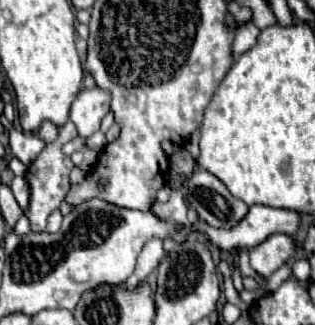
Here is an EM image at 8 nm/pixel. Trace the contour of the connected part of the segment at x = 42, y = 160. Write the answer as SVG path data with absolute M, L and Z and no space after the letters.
M67 122L63 128L59 128L59 136L55 142L47 144L41 154L37 156L35 162L31 162L31 166L27 168L25 172L25 180L29 184L29 190L31 190L31 198L29 198L29 208L27 208L27 218L31 222L31 230L33 232L43 232L45 230L45 222L47 222L47 216L59 208L59 204L65 200L69 188L71 188L71 180L69 180L69 172L73 170L73 162L67 154L63 154L63 144L73 140L77 136L77 128L73 122Z

